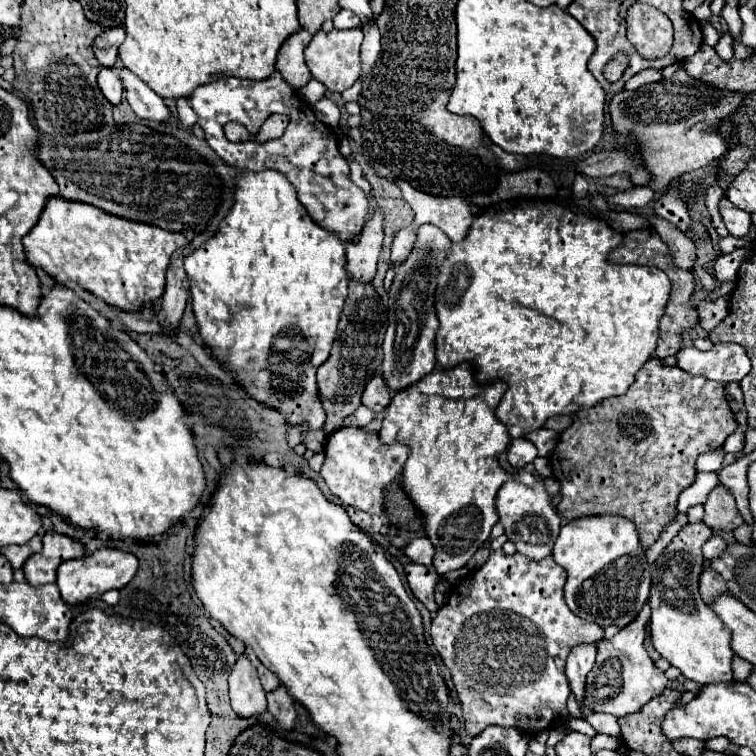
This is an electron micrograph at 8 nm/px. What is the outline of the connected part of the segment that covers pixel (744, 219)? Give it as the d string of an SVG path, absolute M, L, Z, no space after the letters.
M721 198L721 202L719 202L719 214L721 214L729 234L741 238L741 236L745 236L749 232L751 216L747 212L735 208L727 198Z

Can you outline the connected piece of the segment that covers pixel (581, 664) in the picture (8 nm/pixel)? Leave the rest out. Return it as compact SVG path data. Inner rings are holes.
M579 644L571 650L571 654L567 656L567 664L565 664L565 676L567 676L567 682L569 682L571 694L575 696L583 716L593 714L593 710L585 704L585 678L587 678L587 672L595 664L595 656L597 656L595 646Z

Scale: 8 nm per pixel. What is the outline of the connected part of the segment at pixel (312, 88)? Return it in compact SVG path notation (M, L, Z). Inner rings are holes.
M311 78L311 80L309 80L309 84L307 84L305 88L301 88L301 90L299 90L299 94L303 96L303 100L305 100L307 104L315 104L315 102L319 100L319 96L321 96L321 98L325 96L325 90L327 90L327 88L325 88L319 80Z

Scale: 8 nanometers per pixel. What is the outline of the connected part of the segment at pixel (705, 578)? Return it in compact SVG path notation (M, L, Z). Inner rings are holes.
M705 566L703 574L701 574L701 596L703 596L703 602L709 604L711 598L721 596L725 592L727 592L725 580L715 570L711 570L709 566Z

